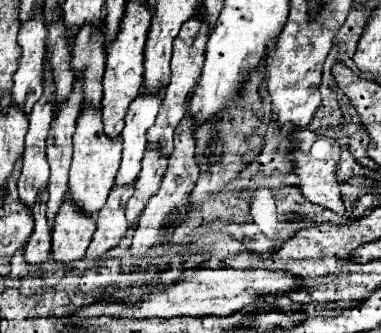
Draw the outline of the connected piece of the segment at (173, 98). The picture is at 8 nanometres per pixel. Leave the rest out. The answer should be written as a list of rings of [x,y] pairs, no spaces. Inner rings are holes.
[[[191,18],[189,22],[185,22],[179,30],[179,36],[173,42],[173,58],[171,58],[171,84],[167,86],[163,100],[161,100],[161,108],[157,114],[155,124],[147,130],[147,140],[149,144],[153,144],[161,156],[171,156],[173,150],[173,132],[179,126],[179,122],[187,116],[187,96],[193,90],[193,86],[197,84],[197,78],[201,74],[203,68],[203,60],[205,60],[205,44],[207,44],[207,36],[209,36],[209,26],[203,24],[203,18]]]

